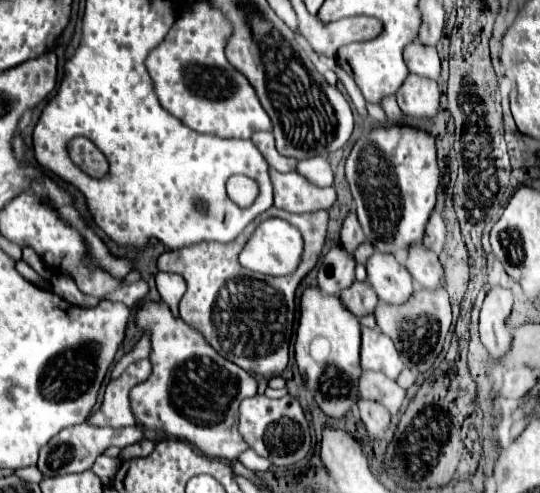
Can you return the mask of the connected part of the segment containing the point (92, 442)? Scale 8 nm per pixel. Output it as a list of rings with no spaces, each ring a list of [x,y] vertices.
[[[80,423],[76,427],[68,427],[64,431],[60,431],[58,435],[54,435],[48,441],[48,445],[44,445],[40,449],[38,469],[42,471],[44,477],[58,477],[58,475],[66,475],[66,473],[82,473],[82,471],[88,471],[92,467],[94,459],[98,455],[102,455],[106,447],[116,445],[122,449],[122,447],[134,445],[142,439],[144,439],[144,427],[142,425],[112,429],[112,427],[96,427],[90,423]]]

